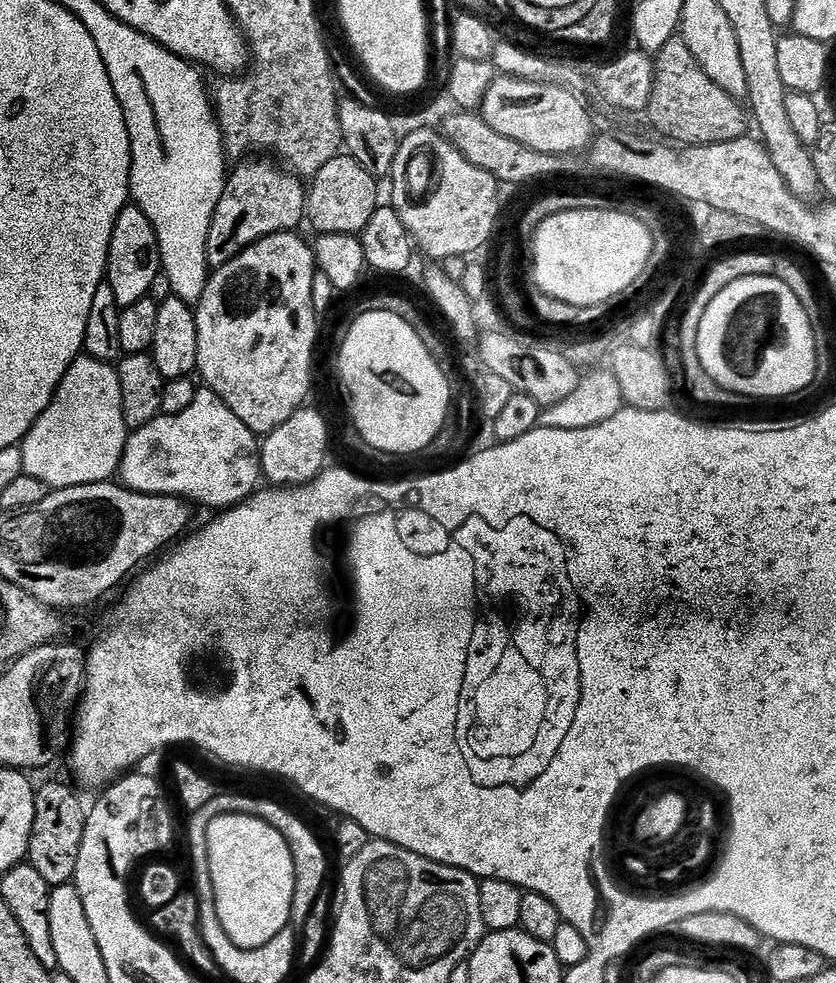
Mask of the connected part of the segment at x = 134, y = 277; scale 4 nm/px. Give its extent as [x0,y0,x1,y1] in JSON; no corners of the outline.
[106,207,162,309]

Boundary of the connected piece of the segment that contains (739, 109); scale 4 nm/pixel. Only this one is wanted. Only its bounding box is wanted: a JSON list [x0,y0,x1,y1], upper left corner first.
[646,38,750,146]

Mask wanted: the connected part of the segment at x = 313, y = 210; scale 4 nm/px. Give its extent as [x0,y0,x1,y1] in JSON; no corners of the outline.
[307,155,378,236]

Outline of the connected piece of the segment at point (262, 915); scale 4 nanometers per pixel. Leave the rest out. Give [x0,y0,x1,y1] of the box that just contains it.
[207,812,294,950]

